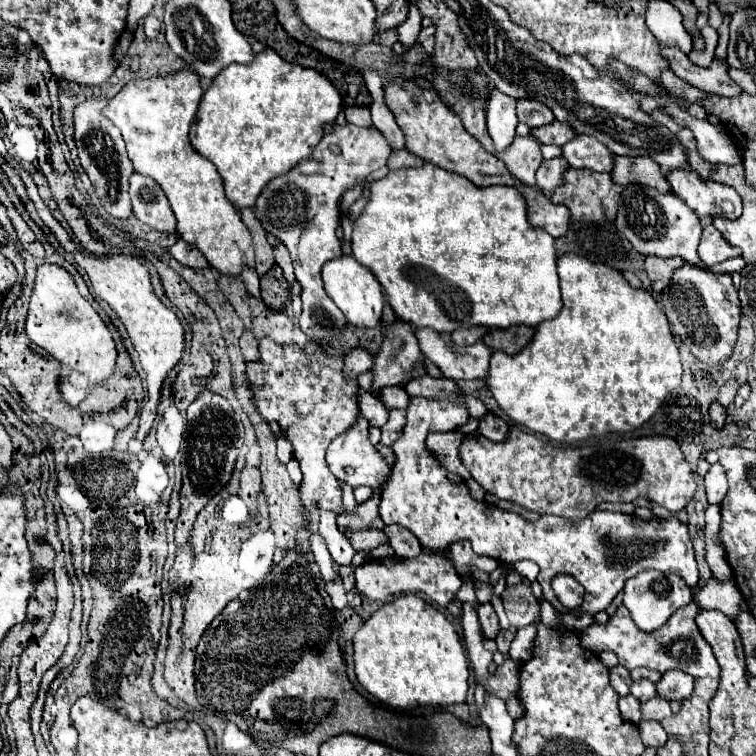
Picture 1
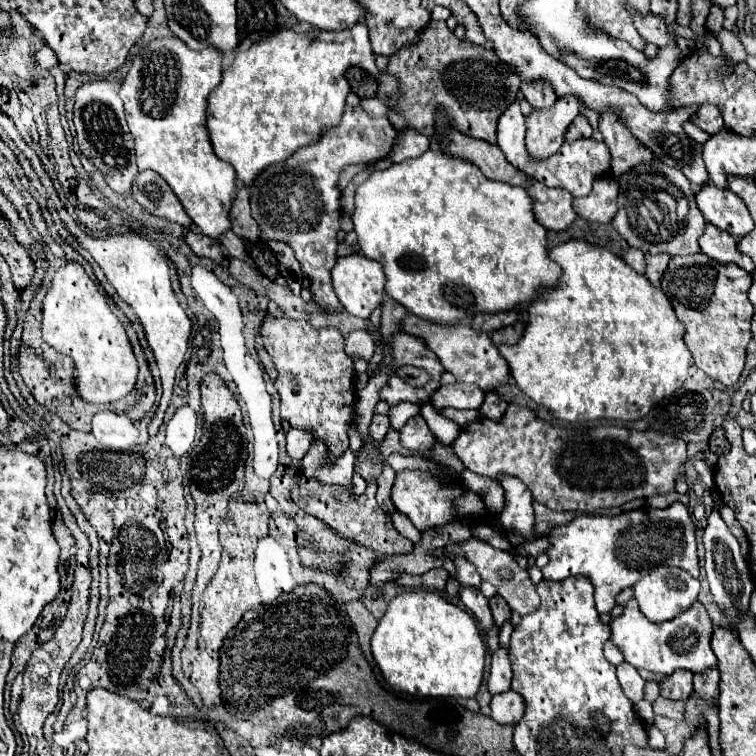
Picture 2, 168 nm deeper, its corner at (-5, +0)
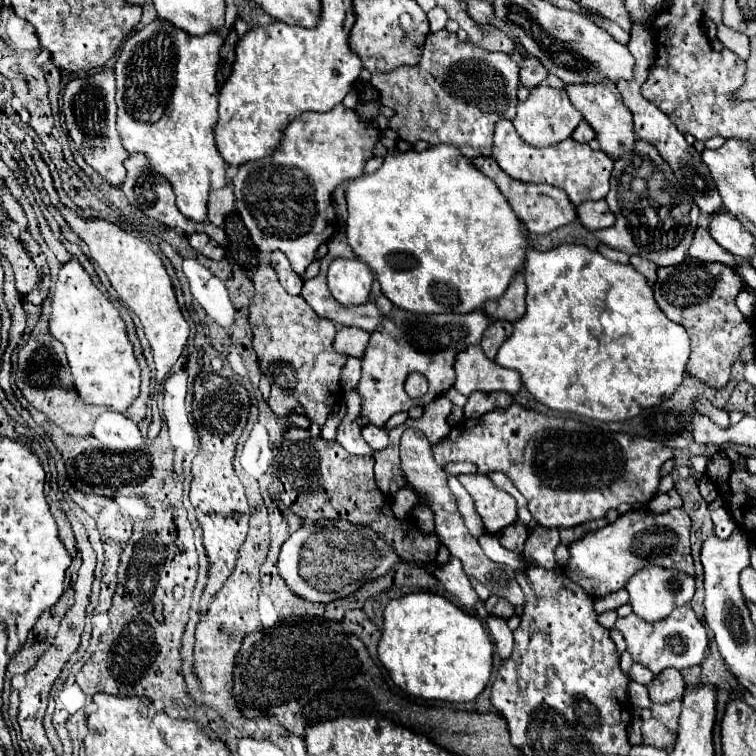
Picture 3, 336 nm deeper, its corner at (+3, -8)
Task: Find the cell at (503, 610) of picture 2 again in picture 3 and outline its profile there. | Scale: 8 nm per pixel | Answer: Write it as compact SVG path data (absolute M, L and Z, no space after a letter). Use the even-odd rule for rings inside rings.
M490 596L490 598L486 600L486 610L488 610L488 614L500 616L500 618L510 618L510 616L514 614L512 604L508 604L506 600L502 600L502 598L498 598L498 596Z

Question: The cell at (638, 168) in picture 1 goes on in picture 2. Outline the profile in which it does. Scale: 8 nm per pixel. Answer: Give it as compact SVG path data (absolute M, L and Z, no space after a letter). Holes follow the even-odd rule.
M600 112L598 130L606 140L606 146L610 148L614 176L624 174L628 168L632 168L632 164L652 160L652 152L648 152L648 148L644 148L644 144L634 138L630 128L620 122L616 112Z

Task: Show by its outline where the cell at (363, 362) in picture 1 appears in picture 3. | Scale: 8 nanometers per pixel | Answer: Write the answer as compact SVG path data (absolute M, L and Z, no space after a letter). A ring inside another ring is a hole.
M338 328L336 340L334 340L334 348L340 354L352 356L352 358L362 358L364 356L364 348L368 346L370 334L360 330L360 328Z

